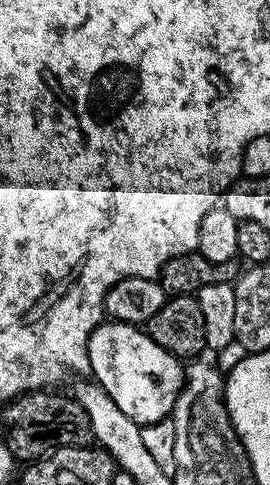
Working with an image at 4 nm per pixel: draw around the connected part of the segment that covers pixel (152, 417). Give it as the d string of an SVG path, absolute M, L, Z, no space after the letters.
M113 320L103 321L102 325L96 327L89 344L90 352L90 374L93 381L97 382L102 390L128 416L139 426L156 424L161 418L170 418L174 412L174 405L178 394L182 390L184 381L184 366L179 359L168 353L156 340L152 340L145 329L130 326L126 322L115 322Z

